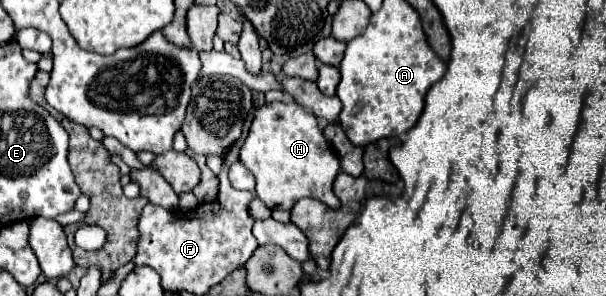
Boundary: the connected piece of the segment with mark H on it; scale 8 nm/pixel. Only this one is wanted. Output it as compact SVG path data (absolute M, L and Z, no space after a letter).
M274 101L256 109L250 133L240 149L240 161L256 179L256 195L268 209L290 211L302 197L318 199L336 209L340 201L332 193L332 183L340 171L340 161L316 123L316 117L294 101Z

